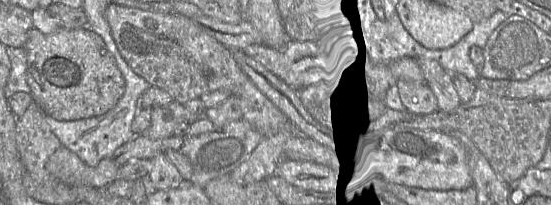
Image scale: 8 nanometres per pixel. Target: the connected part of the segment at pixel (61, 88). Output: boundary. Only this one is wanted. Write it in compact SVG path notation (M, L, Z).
M33 27L28 31L23 47L27 53L27 83L34 101L46 115L56 120L75 121L103 115L117 104L125 92L125 79L115 58L102 37L88 27L61 27L50 34Z

